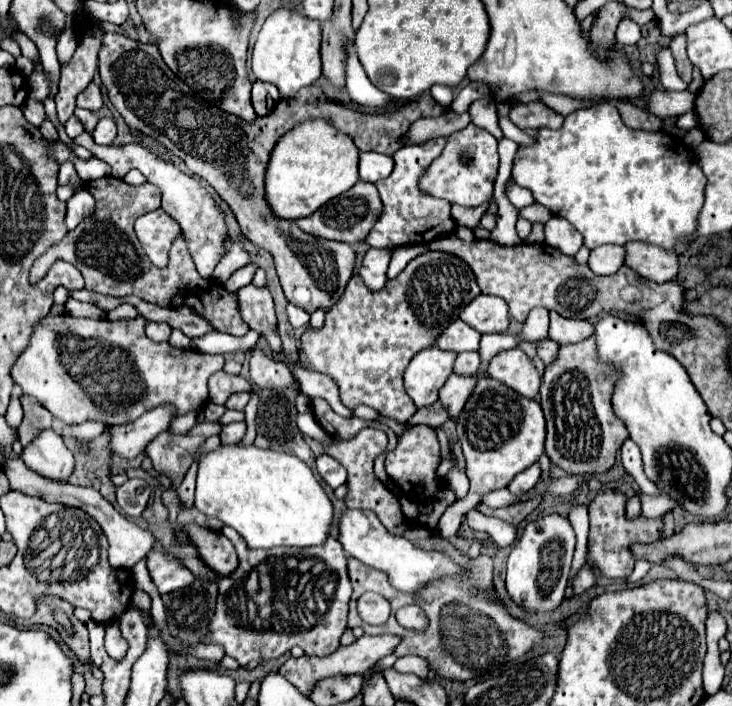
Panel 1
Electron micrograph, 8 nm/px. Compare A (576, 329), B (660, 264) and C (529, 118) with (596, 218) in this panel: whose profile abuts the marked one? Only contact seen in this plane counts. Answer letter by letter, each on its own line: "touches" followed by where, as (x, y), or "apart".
A: apart
B: touches (650, 243)
C: touches (551, 127)

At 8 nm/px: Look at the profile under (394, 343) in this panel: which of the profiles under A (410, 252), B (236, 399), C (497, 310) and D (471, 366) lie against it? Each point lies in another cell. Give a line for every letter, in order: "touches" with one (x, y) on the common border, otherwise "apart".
A: touches (408, 263)
B: apart
C: touches (466, 304)
D: apart

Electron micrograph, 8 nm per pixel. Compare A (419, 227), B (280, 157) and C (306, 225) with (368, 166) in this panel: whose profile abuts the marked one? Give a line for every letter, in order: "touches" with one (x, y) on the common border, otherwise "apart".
A: touches (390, 172)
B: touches (357, 166)
C: touches (366, 181)

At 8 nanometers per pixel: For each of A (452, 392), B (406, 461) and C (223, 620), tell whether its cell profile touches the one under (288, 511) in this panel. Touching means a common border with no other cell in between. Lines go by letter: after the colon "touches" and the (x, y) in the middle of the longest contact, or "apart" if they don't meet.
A: apart
B: apart
C: touches (285, 546)

